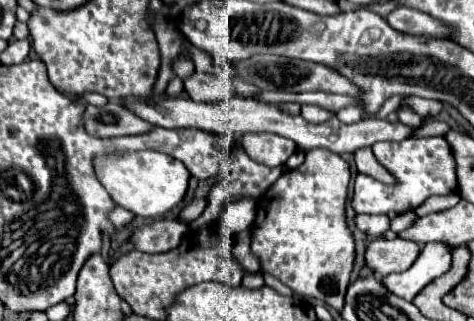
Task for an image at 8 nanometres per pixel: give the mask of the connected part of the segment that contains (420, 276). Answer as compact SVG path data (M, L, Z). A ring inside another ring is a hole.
M428 242L416 262L400 274L388 274L382 278L384 286L402 296L404 300L414 300L414 296L452 268L452 246L440 246L440 242Z

